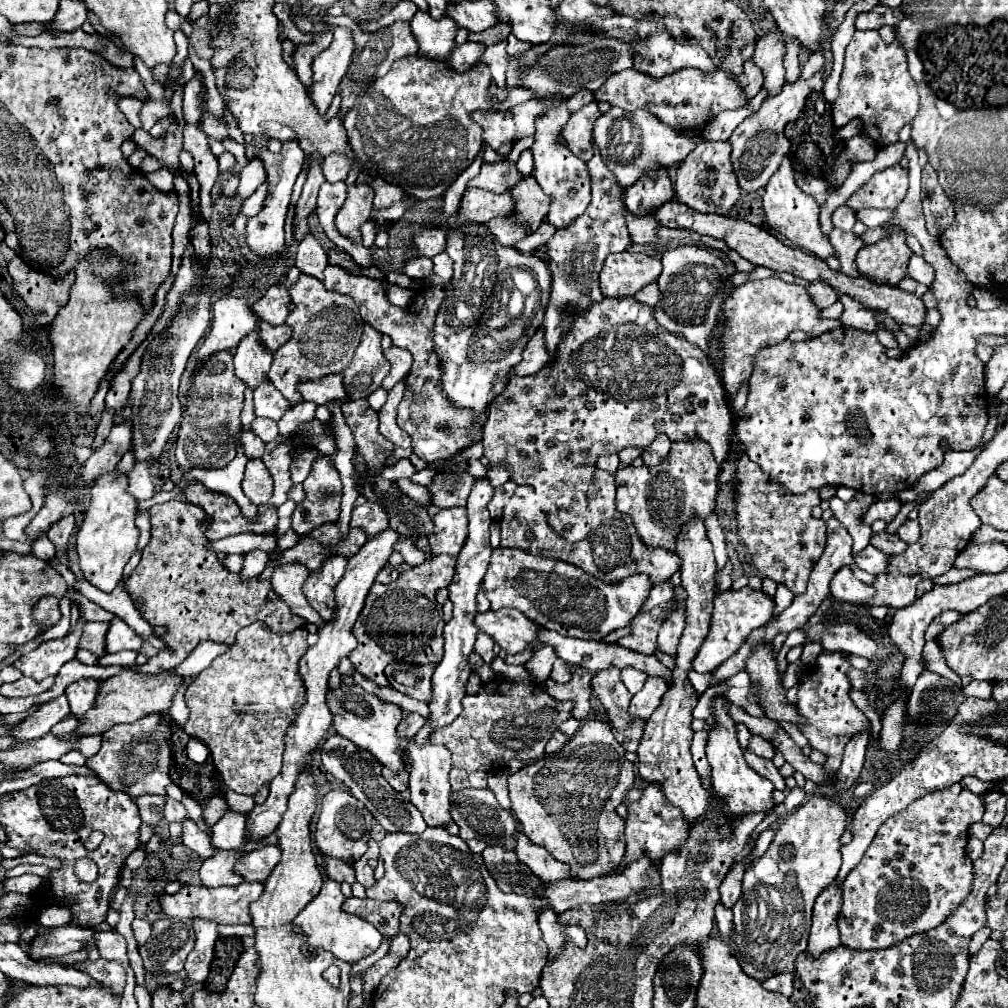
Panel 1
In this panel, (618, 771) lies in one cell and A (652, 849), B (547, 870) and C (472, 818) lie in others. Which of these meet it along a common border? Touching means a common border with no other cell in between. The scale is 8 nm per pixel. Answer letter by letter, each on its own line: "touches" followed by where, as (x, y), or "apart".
A: touches (624, 847)
B: touches (547, 852)
C: touches (516, 820)

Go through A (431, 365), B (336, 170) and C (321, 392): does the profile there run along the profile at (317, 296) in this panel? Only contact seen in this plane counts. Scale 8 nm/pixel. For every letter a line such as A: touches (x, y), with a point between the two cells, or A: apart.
A: touches (349, 296)
B: apart
C: touches (311, 380)

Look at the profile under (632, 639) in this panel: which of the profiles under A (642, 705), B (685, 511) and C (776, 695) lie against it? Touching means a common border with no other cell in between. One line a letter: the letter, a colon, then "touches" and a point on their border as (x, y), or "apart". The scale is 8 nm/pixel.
A: apart
B: apart
C: apart

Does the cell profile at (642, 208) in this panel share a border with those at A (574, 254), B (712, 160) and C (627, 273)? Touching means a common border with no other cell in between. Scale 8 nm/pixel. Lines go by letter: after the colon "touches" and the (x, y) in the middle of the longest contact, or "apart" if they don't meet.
A: touches (624, 198)
B: touches (674, 191)
C: apart

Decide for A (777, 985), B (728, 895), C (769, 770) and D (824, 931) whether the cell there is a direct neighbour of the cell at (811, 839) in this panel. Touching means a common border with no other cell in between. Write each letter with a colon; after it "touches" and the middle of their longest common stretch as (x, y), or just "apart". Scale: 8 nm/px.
A: touches (777, 974)
B: touches (740, 888)
C: apart
D: touches (812, 914)

